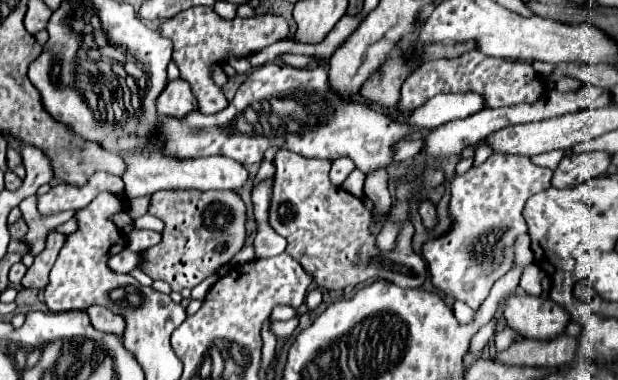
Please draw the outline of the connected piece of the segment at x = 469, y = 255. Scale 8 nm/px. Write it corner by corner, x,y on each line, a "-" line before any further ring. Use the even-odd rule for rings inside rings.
497,153
491,155
483,165
471,167
465,175
455,177
451,183
451,201
447,207
451,217
451,229
441,237
423,243
423,251
421,251
429,267
431,283
445,295
453,297
455,301
463,301
477,311
479,305
489,295
493,283
513,267
517,235
527,233
527,225
523,217
523,207
527,199
539,191
549,189
551,177
553,173
549,173
549,169
541,169
533,165
529,157
511,157
511,155
497,155

